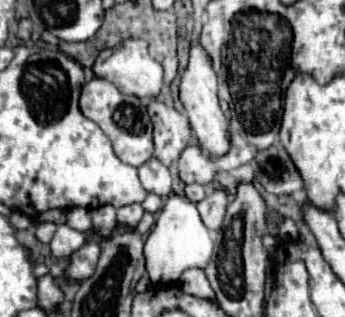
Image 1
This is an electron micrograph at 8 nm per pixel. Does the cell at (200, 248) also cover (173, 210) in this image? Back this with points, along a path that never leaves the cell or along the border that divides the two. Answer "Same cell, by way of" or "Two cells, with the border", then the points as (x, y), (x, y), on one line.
Same cell, by way of (185, 228)

